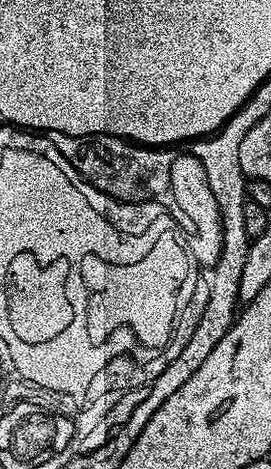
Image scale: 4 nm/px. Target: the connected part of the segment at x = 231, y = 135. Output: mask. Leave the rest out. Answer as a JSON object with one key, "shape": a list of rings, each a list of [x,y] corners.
{"shape":[[[230,123],[228,131],[224,131],[220,139],[215,139],[212,143],[203,143],[203,145],[195,142],[191,146],[190,151],[198,156],[206,167],[210,190],[214,193],[214,198],[218,203],[221,229],[224,234],[223,258],[220,258],[216,266],[211,268],[212,280],[208,283],[208,300],[205,301],[204,308],[200,311],[200,320],[197,321],[196,328],[186,335],[180,354],[170,361],[170,365],[166,365],[166,369],[162,369],[162,373],[158,373],[156,379],[152,380],[146,397],[142,397],[142,401],[138,401],[138,405],[127,412],[126,428],[128,427],[127,438],[129,440],[136,439],[138,433],[142,433],[146,421],[154,417],[158,405],[162,405],[162,401],[166,401],[166,397],[170,397],[174,389],[181,387],[192,376],[194,369],[202,365],[202,361],[206,361],[214,345],[218,345],[218,341],[228,332],[229,327],[237,318],[242,265],[246,265],[246,253],[250,242],[246,237],[246,229],[242,225],[242,209],[246,202],[246,176],[242,174],[238,165],[238,145],[242,145],[241,126]]]}

